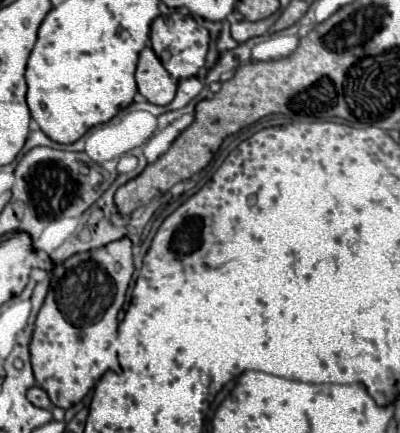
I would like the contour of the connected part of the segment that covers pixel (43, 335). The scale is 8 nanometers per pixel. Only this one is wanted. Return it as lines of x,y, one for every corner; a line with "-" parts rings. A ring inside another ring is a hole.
122,238
96,252
74,254
58,266
52,266
50,260
40,260
36,266
50,270
52,282
34,324
30,342
32,370
36,384
48,392
52,404
66,410
78,404
106,372
120,372
114,340
118,312
134,272
132,242

